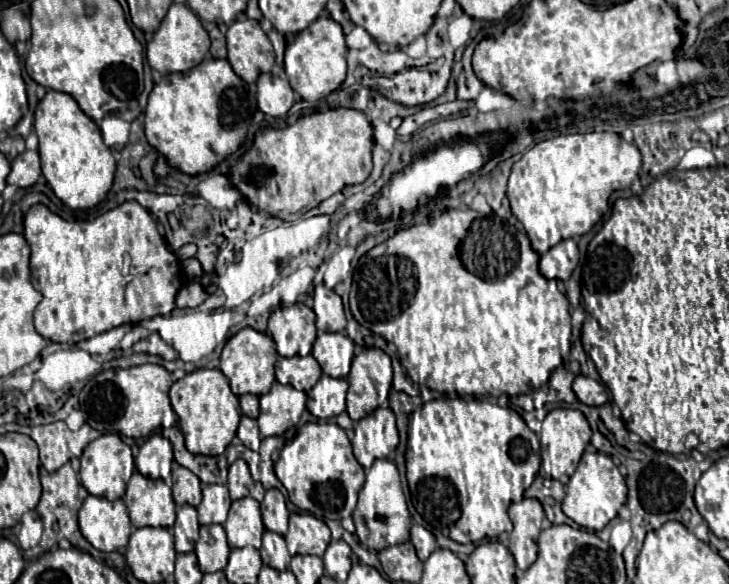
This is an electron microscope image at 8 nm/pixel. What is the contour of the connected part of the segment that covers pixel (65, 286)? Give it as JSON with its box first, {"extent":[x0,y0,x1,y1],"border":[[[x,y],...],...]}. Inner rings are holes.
{"extent":[24,200,184,344],"border":[[[136,200],[124,202],[84,222],[68,222],[50,212],[44,204],[36,204],[26,212],[24,236],[31,250],[32,286],[42,292],[42,302],[34,310],[34,326],[38,334],[50,342],[76,344],[126,322],[170,314],[174,310],[174,296],[184,286],[180,260],[158,234],[150,212]]]}

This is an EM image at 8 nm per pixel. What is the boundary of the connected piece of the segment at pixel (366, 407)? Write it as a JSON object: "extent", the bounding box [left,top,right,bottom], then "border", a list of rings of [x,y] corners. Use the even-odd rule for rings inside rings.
{"extent":[346,348,392,420],"border":[[[366,348],[354,356],[350,376],[350,388],[346,396],[346,412],[352,420],[372,414],[376,406],[384,406],[390,384],[392,384],[392,364],[390,356],[380,348]]]}

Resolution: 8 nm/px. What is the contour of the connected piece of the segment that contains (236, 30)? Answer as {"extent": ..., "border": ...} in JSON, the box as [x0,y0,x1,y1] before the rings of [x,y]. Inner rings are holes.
{"extent":[228,20,274,82],"border":[[[236,20],[228,32],[228,62],[244,82],[256,82],[258,74],[272,70],[274,48],[256,20]]]}

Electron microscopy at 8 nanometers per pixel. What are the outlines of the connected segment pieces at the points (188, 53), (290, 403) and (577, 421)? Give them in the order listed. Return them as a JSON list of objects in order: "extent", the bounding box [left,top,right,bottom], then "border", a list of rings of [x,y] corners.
[{"extent":[146,4,210,74],"border":[[[172,4],[160,22],[158,30],[154,32],[152,40],[146,46],[146,58],[152,68],[156,68],[160,74],[168,72],[188,72],[192,66],[198,66],[210,48],[208,32],[202,28],[198,16],[186,6],[186,4]]]},{"extent":[260,382,306,436],"border":[[[280,382],[272,384],[272,390],[260,396],[260,434],[280,436],[288,428],[296,426],[306,409],[306,394]]]},{"extent":[540,408,592,480],"border":[[[554,408],[552,412],[548,412],[540,432],[541,467],[544,472],[554,480],[560,480],[562,476],[570,476],[576,470],[582,458],[582,452],[590,442],[590,436],[592,436],[590,424],[580,410]]]}]

